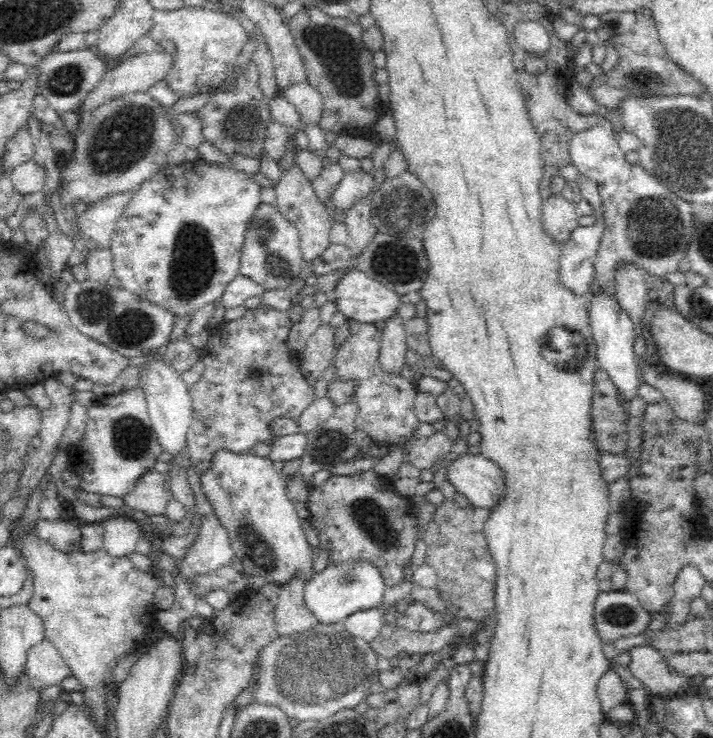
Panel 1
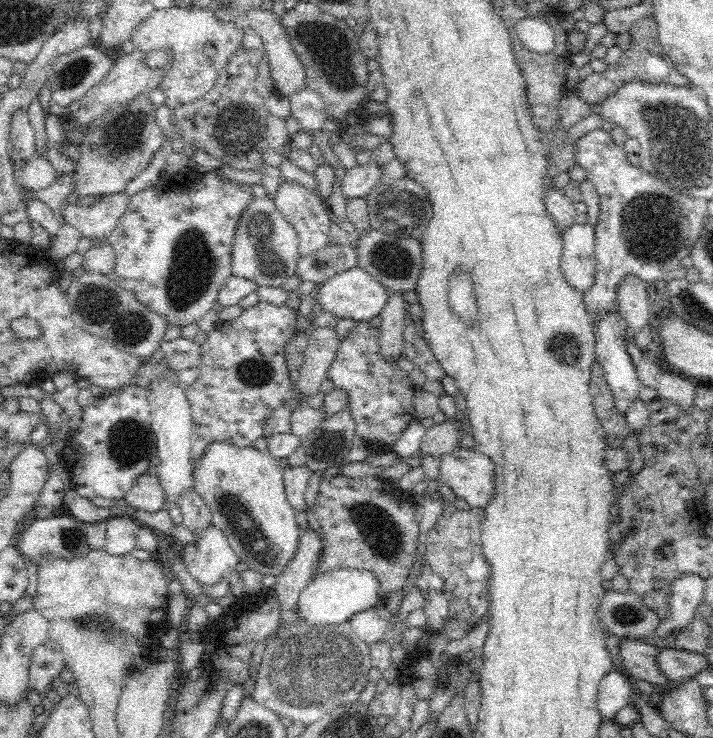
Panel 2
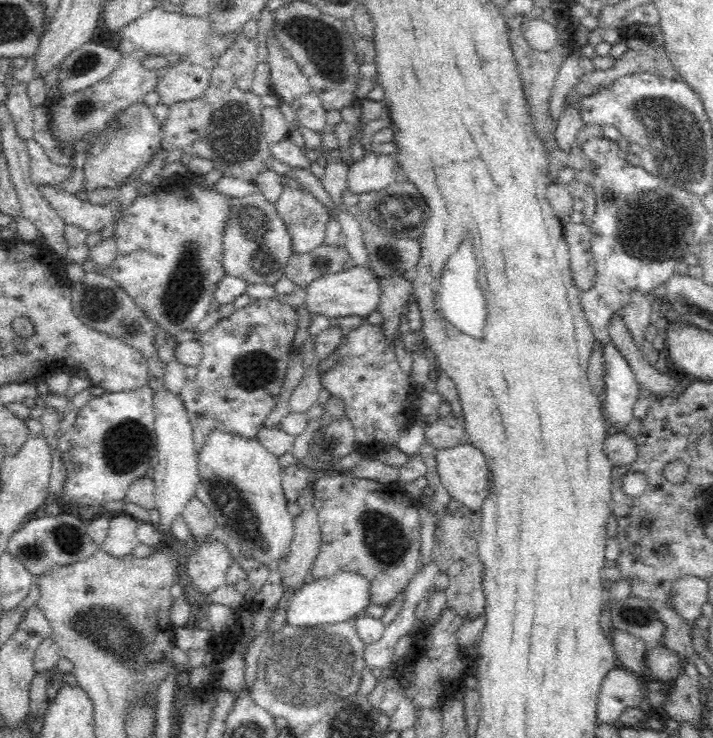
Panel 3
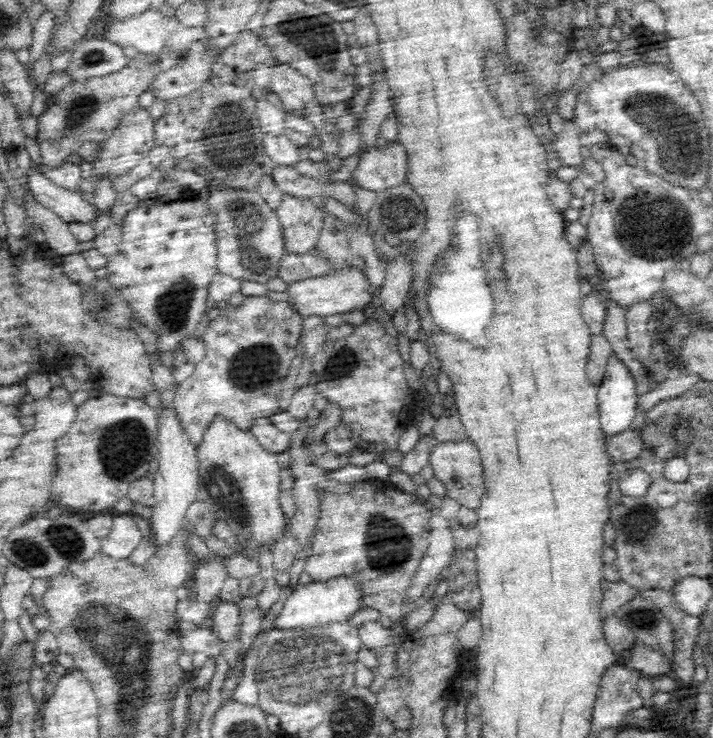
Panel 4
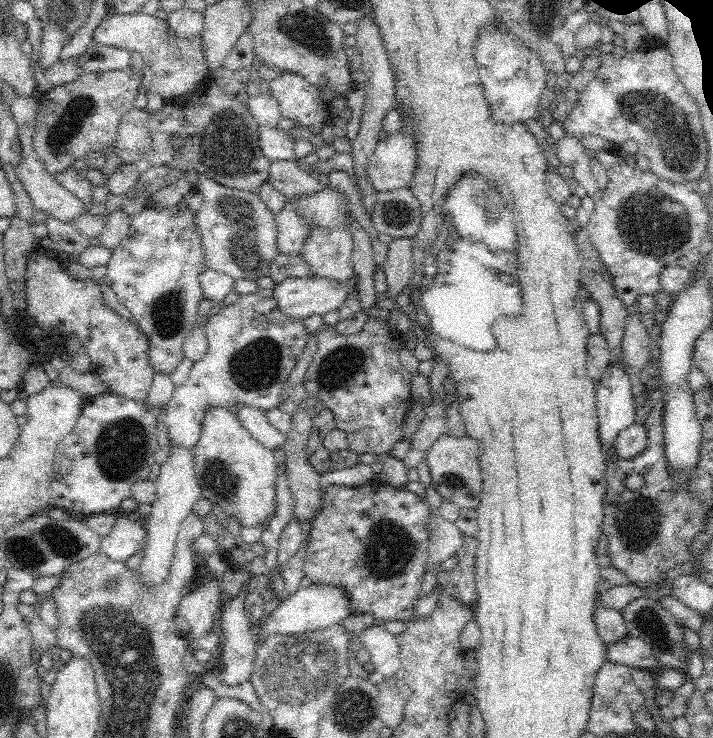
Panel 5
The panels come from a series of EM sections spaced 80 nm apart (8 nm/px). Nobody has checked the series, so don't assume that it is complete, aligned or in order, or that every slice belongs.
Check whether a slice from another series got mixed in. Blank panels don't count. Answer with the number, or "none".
none

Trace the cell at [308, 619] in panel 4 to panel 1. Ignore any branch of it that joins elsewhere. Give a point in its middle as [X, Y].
[341, 589]

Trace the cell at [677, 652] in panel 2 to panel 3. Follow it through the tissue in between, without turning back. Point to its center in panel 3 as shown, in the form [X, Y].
[660, 662]

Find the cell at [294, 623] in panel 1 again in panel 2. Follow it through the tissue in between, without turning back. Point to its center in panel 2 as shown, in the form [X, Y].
[289, 586]

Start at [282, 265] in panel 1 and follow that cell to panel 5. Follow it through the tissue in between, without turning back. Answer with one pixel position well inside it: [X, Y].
[238, 233]

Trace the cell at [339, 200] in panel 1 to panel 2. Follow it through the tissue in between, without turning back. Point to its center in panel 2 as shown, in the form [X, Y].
[359, 182]

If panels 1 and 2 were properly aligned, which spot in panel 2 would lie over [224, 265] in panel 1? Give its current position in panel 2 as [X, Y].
[224, 265]

